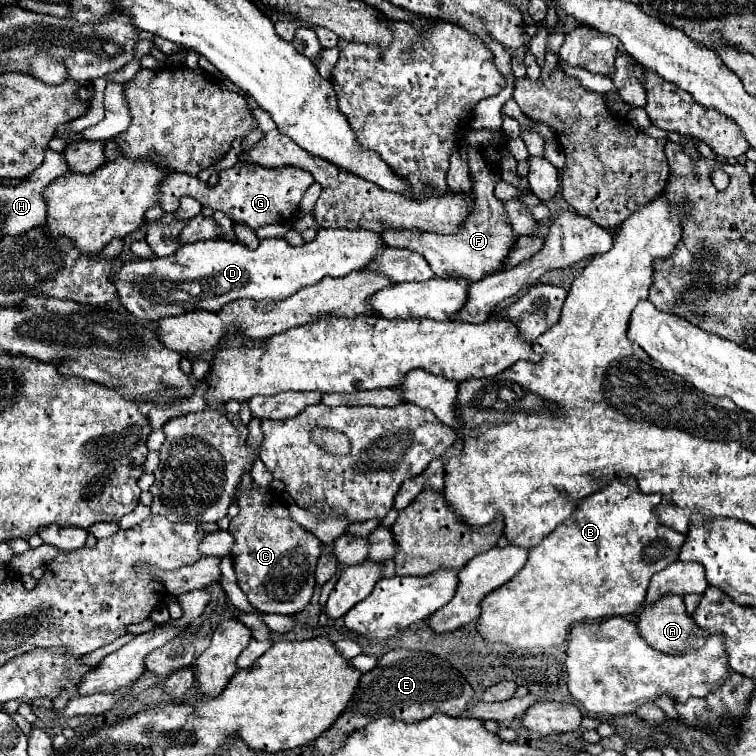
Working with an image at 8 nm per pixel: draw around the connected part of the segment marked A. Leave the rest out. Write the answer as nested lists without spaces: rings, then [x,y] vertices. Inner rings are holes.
[[[676,594],[662,596],[662,600],[656,604],[646,604],[642,614],[638,616],[638,632],[652,648],[664,654],[682,654],[686,650],[700,650],[706,644],[704,640],[708,638],[708,632],[698,628],[698,624],[686,614],[682,596]]]

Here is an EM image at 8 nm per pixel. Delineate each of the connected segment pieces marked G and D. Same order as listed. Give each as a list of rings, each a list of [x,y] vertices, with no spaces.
[[[238,162],[236,166],[222,170],[220,180],[214,188],[210,188],[206,182],[198,180],[196,176],[170,172],[160,182],[160,198],[158,206],[164,212],[176,212],[180,196],[192,196],[202,206],[208,206],[212,210],[226,212],[234,222],[246,224],[252,230],[266,226],[266,224],[288,224],[290,218],[296,216],[298,204],[304,196],[304,192],[314,182],[312,174],[296,168],[296,166],[280,166],[280,168],[264,168],[254,162]]]
[[[320,228],[318,236],[300,248],[290,246],[284,238],[260,240],[256,250],[228,240],[206,240],[184,244],[172,256],[126,262],[112,276],[112,282],[116,284],[122,306],[136,318],[160,320],[192,310],[218,312],[224,304],[238,298],[266,304],[292,296],[324,276],[346,276],[352,270],[362,270],[364,264],[376,256],[380,244],[384,242],[376,232],[344,232],[328,228]]]

